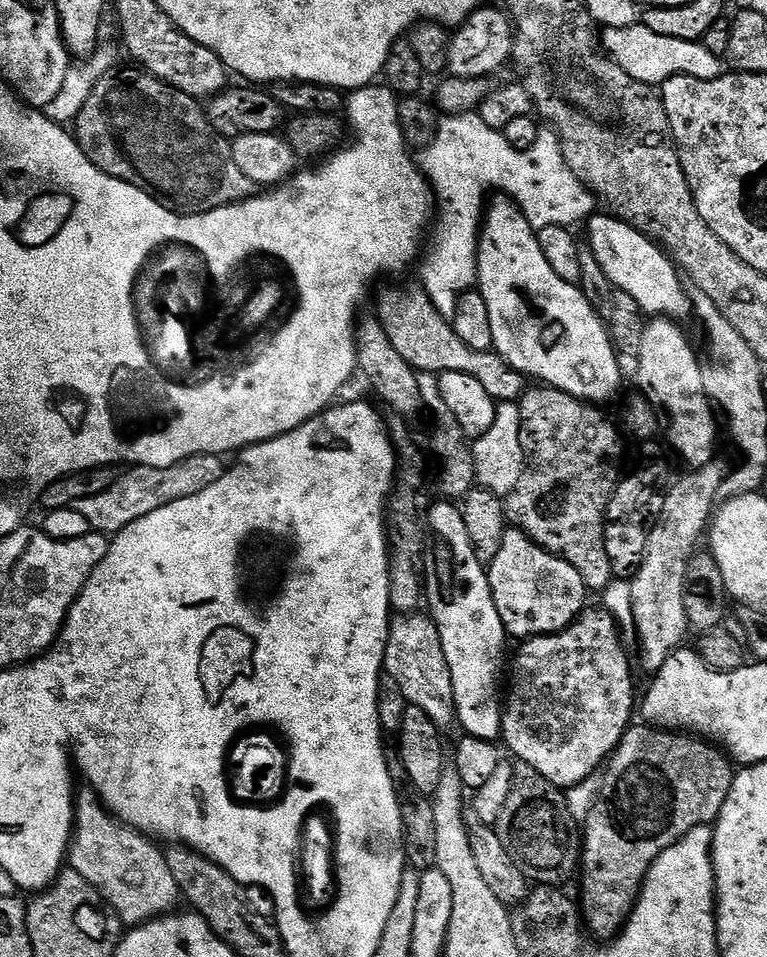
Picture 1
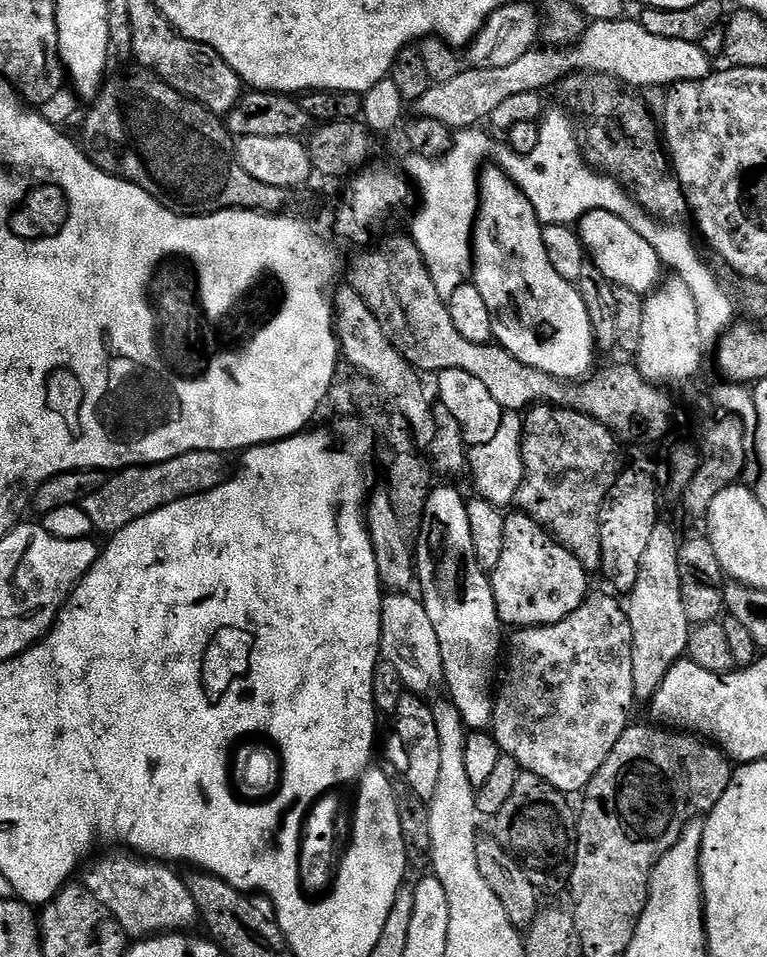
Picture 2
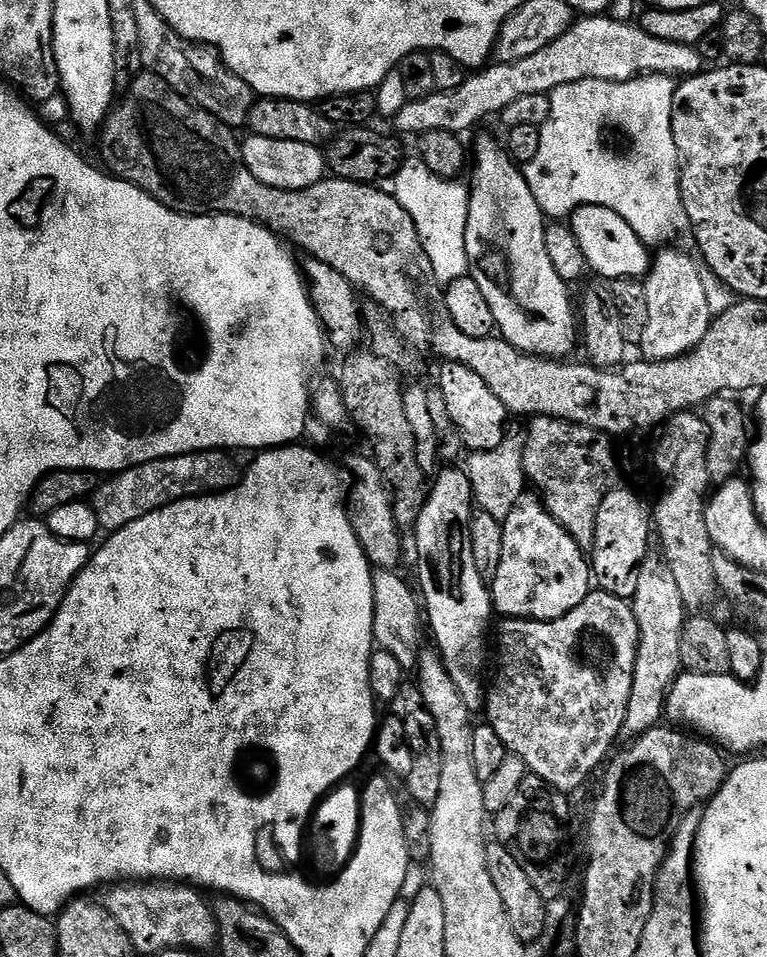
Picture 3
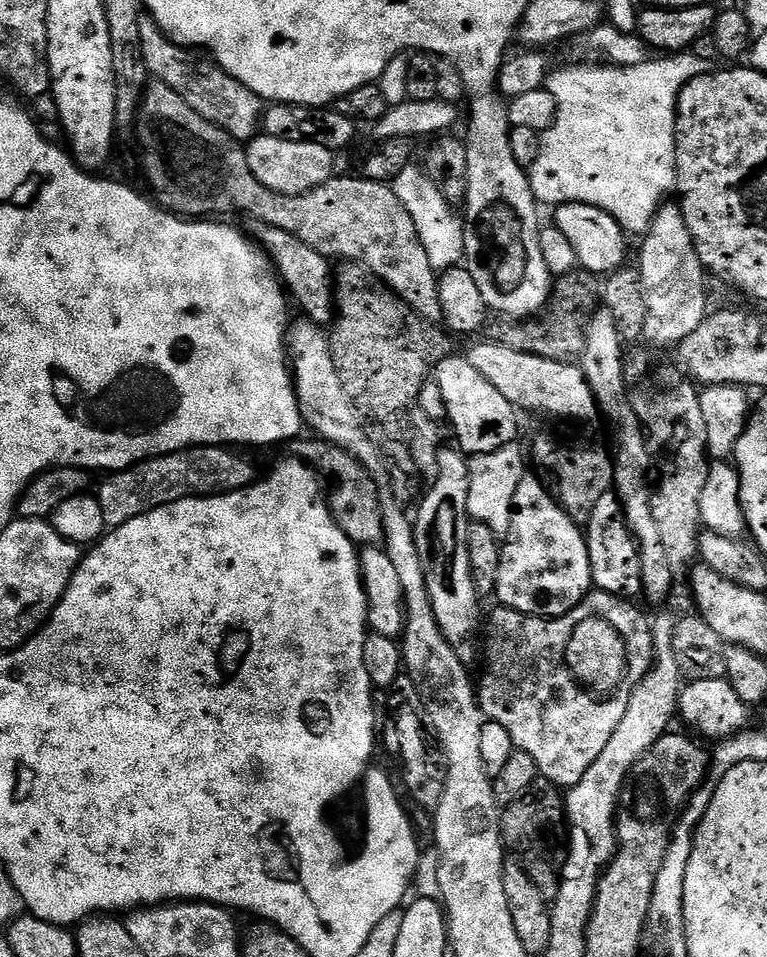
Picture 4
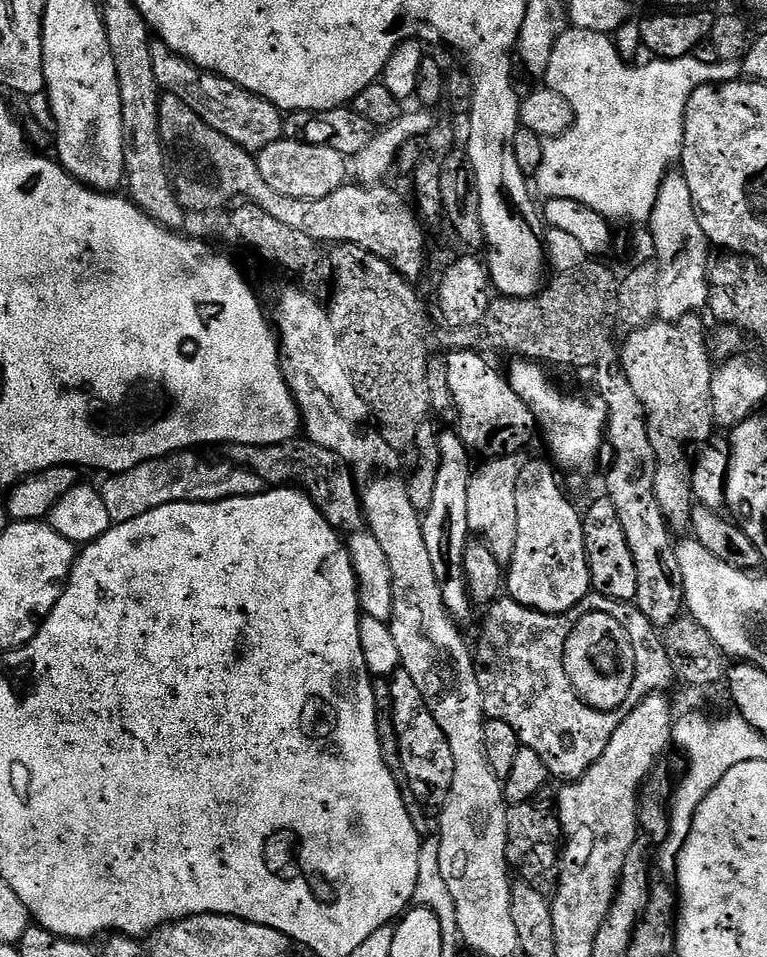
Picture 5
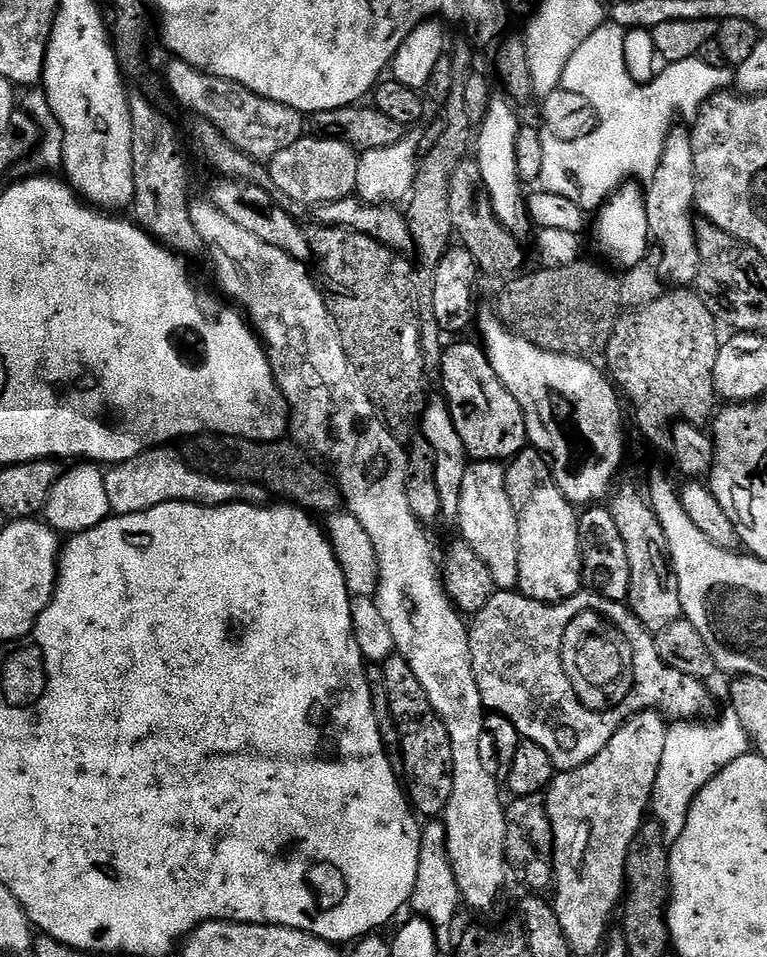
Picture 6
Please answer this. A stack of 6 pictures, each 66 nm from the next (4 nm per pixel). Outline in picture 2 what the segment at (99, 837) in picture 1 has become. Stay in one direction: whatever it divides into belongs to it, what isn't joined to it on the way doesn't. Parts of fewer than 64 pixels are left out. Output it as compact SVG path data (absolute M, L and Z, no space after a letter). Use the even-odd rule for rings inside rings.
M139 854L124 855L128 856L104 856L101 860L94 861L88 869L87 867L83 869L85 872L82 877L84 887L90 890L90 894L100 899L102 906L106 906L106 910L110 910L112 919L119 922L120 929L132 938L147 938L191 929L188 927L194 922L197 923L198 913L194 898L191 897L188 889L187 879L183 875L179 876L172 869L175 867L167 863L157 862Z

